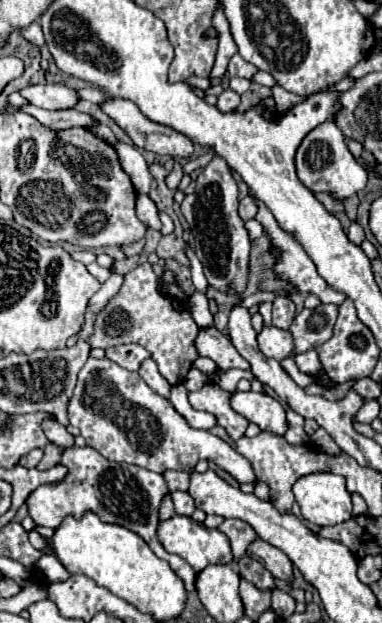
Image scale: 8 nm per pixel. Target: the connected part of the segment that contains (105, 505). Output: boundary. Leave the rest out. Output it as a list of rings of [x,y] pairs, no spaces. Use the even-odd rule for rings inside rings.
[[[89,446],[67,448],[61,456],[61,464],[69,466],[71,472],[61,482],[39,486],[27,498],[29,516],[33,518],[35,524],[57,528],[65,516],[81,518],[85,512],[95,512],[95,514],[99,514],[101,520],[111,522],[111,524],[121,524],[121,526],[129,528],[131,532],[139,534],[149,544],[149,548],[159,558],[167,560],[169,566],[181,576],[186,590],[189,592],[195,590],[196,573],[193,568],[177,554],[169,554],[159,544],[157,534],[155,534],[157,522],[159,522],[159,502],[169,492],[161,474],[149,472],[145,468],[125,464],[125,462],[121,462],[121,464],[109,462],[95,448],[89,448]]]

